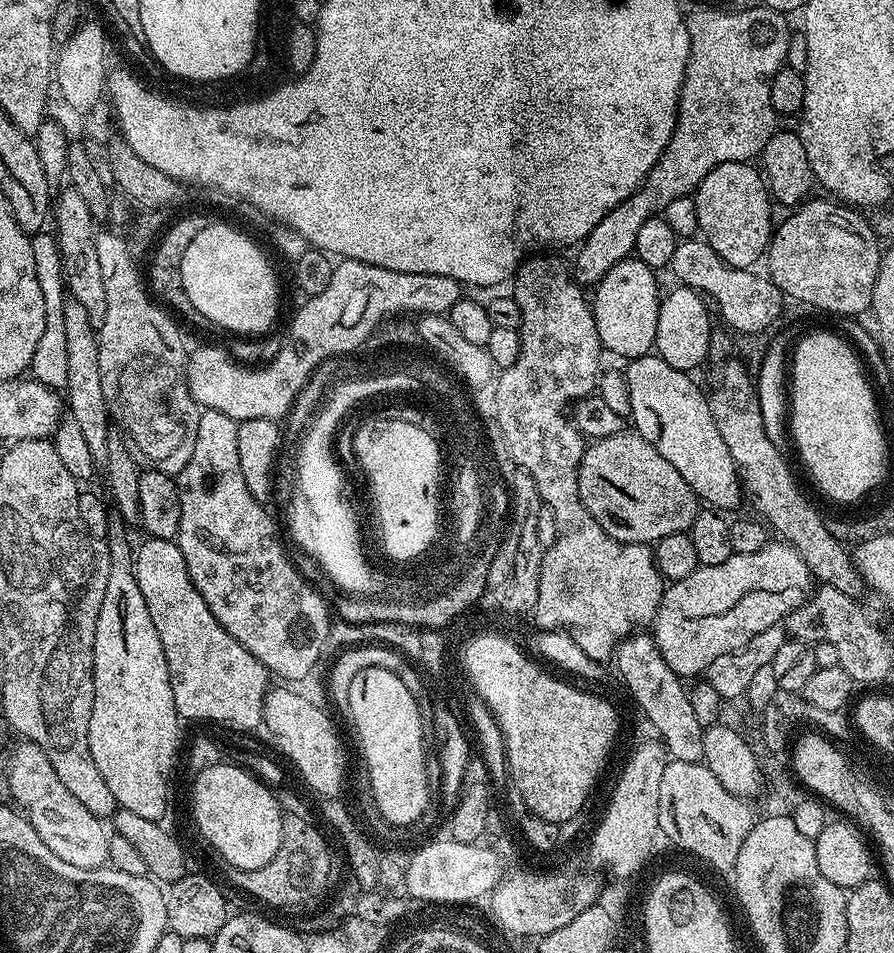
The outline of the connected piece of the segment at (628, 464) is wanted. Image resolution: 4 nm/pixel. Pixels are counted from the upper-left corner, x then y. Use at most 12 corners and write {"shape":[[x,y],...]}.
{"shape":[[632,430],[591,441],[580,501],[610,538],[652,546],[698,511]]}

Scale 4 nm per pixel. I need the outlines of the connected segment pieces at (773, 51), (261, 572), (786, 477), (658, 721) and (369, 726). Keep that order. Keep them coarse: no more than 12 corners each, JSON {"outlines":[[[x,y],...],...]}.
{"outlines":[[[704,8],[674,134],[590,230],[574,279],[599,284],[638,229],[778,130],[770,82],[789,17]],[[201,411],[175,542],[273,677],[311,674],[330,604],[246,490],[237,421]],[[753,373],[710,392],[747,499],[821,585],[863,597],[853,553],[766,434]],[[633,634],[615,664],[667,755],[701,763],[705,728],[655,635]],[[354,674],[352,715],[372,798],[415,825],[428,789],[426,716],[402,678]]]}

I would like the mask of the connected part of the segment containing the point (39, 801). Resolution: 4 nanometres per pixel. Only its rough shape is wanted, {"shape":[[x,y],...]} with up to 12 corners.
{"shape":[[37,744],[8,764],[11,803],[70,866],[108,864],[109,829]]}

